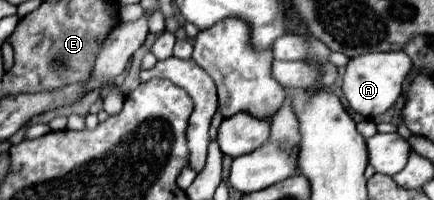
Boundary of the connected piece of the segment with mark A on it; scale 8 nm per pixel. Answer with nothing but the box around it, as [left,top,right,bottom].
[342,51,412,117]

